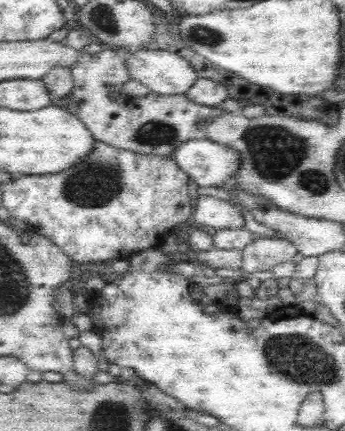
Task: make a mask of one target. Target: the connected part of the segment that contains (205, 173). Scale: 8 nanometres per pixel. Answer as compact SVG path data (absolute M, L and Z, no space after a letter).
M189 140L173 152L176 164L198 186L221 187L230 180L241 167L238 150L229 144L212 140Z

